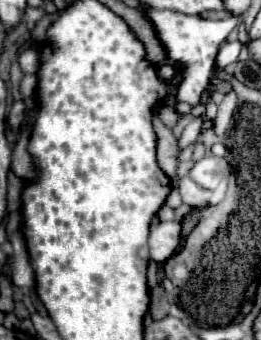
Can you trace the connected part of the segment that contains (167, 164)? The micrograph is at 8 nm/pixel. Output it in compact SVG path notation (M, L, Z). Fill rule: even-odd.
M155 112L153 126L155 126L155 132L157 132L157 162L159 162L161 170L163 170L167 176L175 176L177 164L179 164L177 138L175 138L173 130L167 128L167 126L159 120L159 112Z

